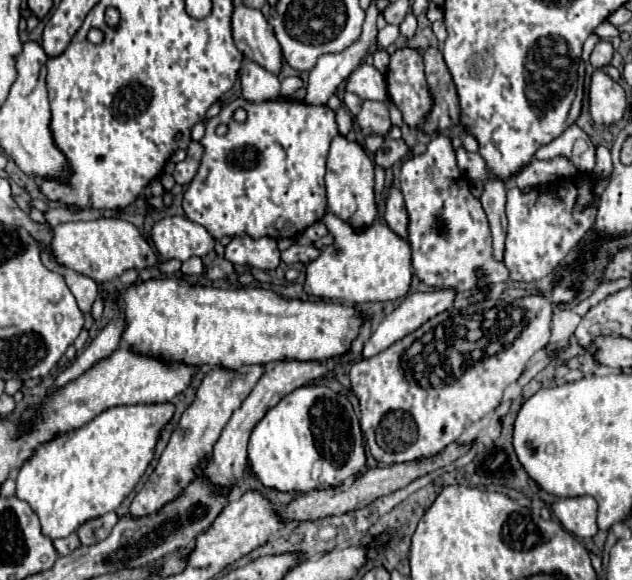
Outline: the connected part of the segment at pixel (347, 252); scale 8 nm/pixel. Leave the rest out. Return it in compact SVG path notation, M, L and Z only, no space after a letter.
M330 211L324 215L322 223L334 235L334 243L324 247L320 257L306 265L304 291L308 295L358 305L370 301L392 301L408 293L412 279L410 245L394 235L390 227L376 221L366 233L356 235L346 221Z

